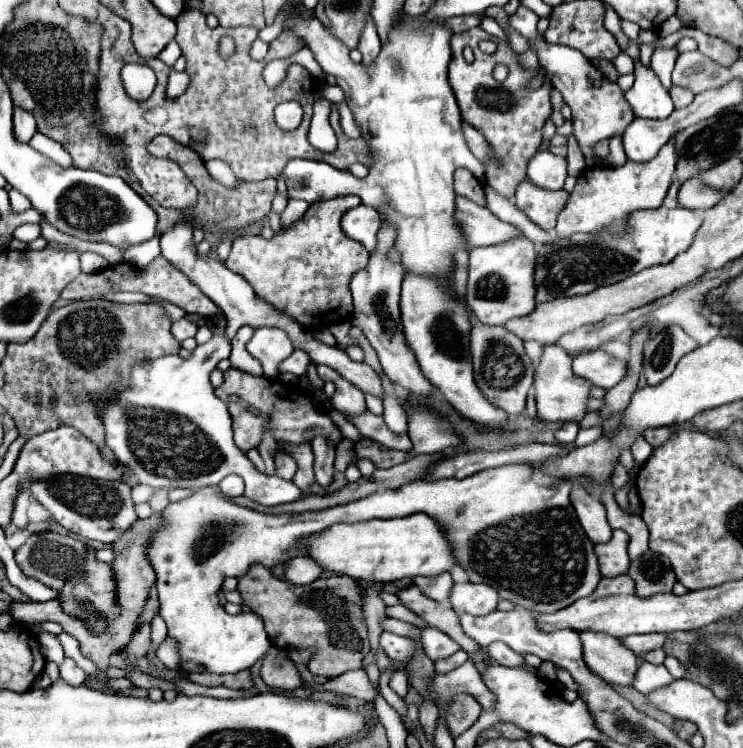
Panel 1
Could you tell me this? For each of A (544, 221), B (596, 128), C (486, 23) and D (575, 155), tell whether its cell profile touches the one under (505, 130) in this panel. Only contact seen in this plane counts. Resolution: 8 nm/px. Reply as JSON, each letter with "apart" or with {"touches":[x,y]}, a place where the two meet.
{"A":{"touches":[516,187]},"B":{"touches":[547,75]},"C":{"touches":[491,34]},"D":"apart"}

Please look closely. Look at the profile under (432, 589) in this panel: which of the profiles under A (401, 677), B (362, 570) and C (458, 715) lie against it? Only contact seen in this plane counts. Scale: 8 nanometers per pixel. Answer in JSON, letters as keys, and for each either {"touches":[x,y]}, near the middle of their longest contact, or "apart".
{"A":"apart","B":{"touches":[430,575]},"C":"apart"}

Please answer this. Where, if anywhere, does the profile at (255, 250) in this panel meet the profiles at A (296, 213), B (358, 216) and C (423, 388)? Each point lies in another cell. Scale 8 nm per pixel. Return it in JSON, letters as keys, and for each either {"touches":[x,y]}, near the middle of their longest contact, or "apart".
{"A":{"touches":[298,219]},"B":{"touches":[347,235]},"C":{"touches":[348,285]}}

